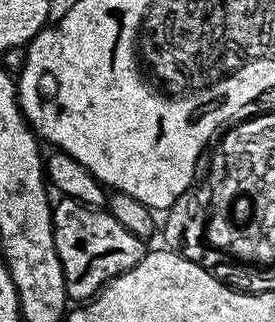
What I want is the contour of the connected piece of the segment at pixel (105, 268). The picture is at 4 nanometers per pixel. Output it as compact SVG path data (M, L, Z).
M71 197L54 202L51 210L53 243L61 259L61 271L65 275L65 291L75 303L86 303L112 279L137 267L145 252L144 238L133 235L103 209L91 209L77 203Z

